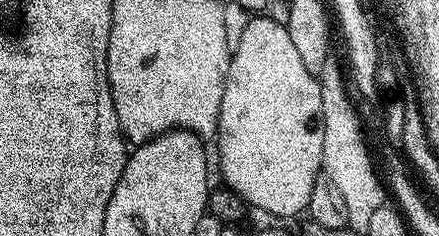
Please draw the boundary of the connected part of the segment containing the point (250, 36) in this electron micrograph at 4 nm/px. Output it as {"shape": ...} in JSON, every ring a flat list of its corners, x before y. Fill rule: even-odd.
{"shape":[[252,17,248,26,245,28,245,32,241,35,241,42,238,44,235,51,231,55,231,67,227,73,227,83,225,84,225,92,221,96,221,112,219,113,219,132,217,135,217,143,219,142,219,170,223,173,223,178,225,181,226,189,232,190,237,196,241,196,244,200,244,203,248,207,256,206,259,210,264,210,267,214,276,214,279,218,291,218,294,214,303,214,307,209,309,204,309,196,313,192,313,184,316,180,321,177,321,171,323,168,323,145,325,144,325,128,323,127,323,113,321,112,321,88,319,87,319,79,309,68,305,68,305,63,301,61,301,56,297,53,297,48,293,44,293,40,289,40,289,32,287,31,286,26,277,24,273,20,268,18,257,18]]}

